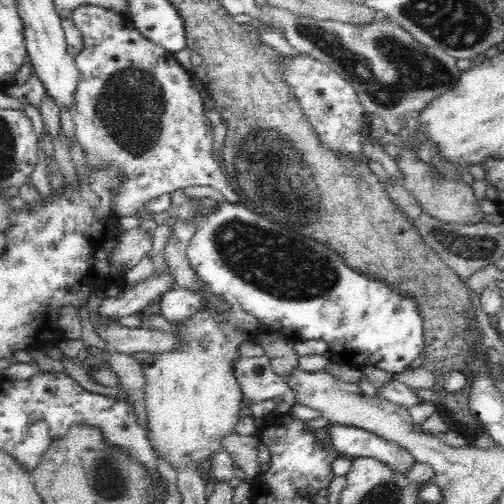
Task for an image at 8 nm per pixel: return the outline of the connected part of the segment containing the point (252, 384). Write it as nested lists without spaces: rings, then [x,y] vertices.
[[[266,356],[241,357],[234,360],[235,376],[243,396],[253,403],[277,396],[286,398],[286,406],[294,404],[295,394],[284,376],[273,372],[271,360]]]

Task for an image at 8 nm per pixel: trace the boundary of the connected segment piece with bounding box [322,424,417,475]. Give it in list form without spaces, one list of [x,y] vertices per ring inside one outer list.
[[[334,424],[322,429],[330,437],[333,447],[342,457],[369,457],[387,464],[394,472],[406,475],[417,461],[406,448],[383,440],[370,431],[350,426]]]

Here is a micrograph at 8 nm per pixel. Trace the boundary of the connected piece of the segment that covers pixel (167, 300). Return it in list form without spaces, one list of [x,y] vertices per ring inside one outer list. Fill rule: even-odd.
[[[174,286],[159,298],[160,314],[171,323],[176,323],[192,316],[202,305],[204,291]]]

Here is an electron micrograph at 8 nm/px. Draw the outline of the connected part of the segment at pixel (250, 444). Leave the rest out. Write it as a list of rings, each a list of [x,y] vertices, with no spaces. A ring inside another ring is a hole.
[[[238,433],[228,434],[222,441],[222,449],[231,455],[233,463],[245,472],[247,479],[253,481],[260,473],[257,447],[261,440],[257,435],[241,436]]]

